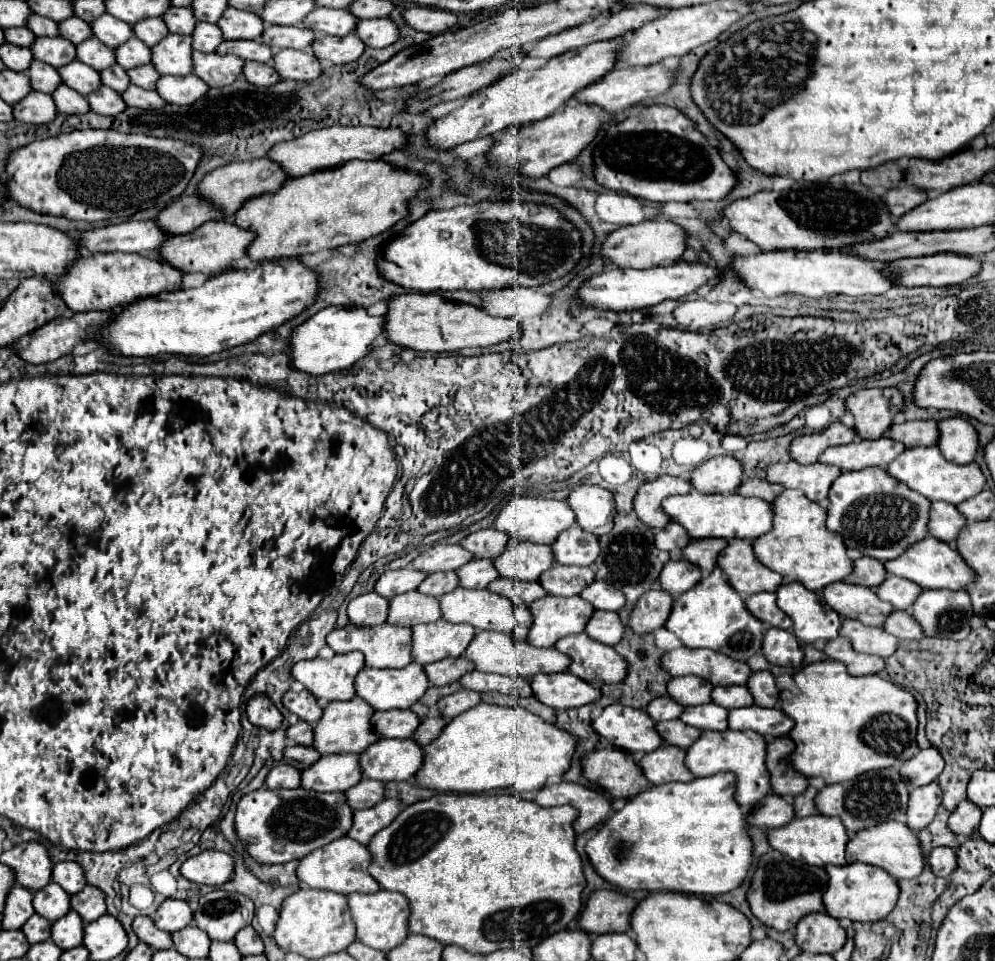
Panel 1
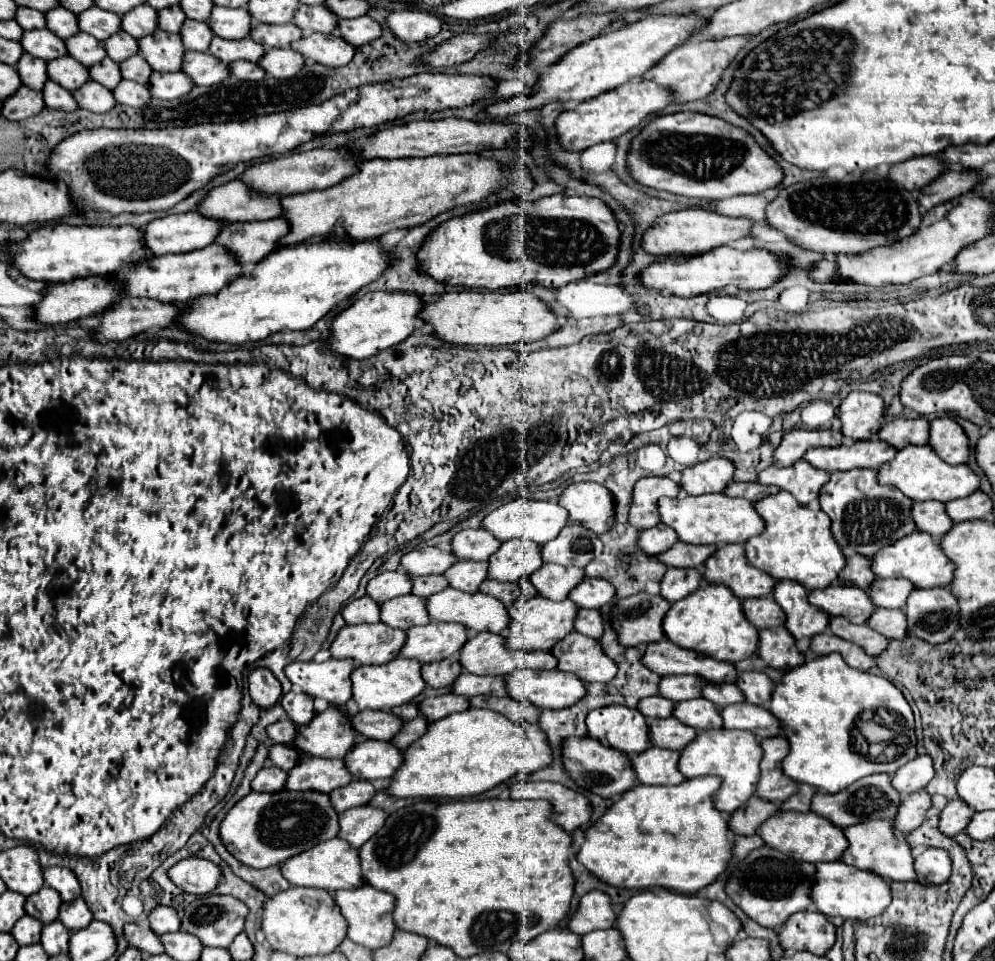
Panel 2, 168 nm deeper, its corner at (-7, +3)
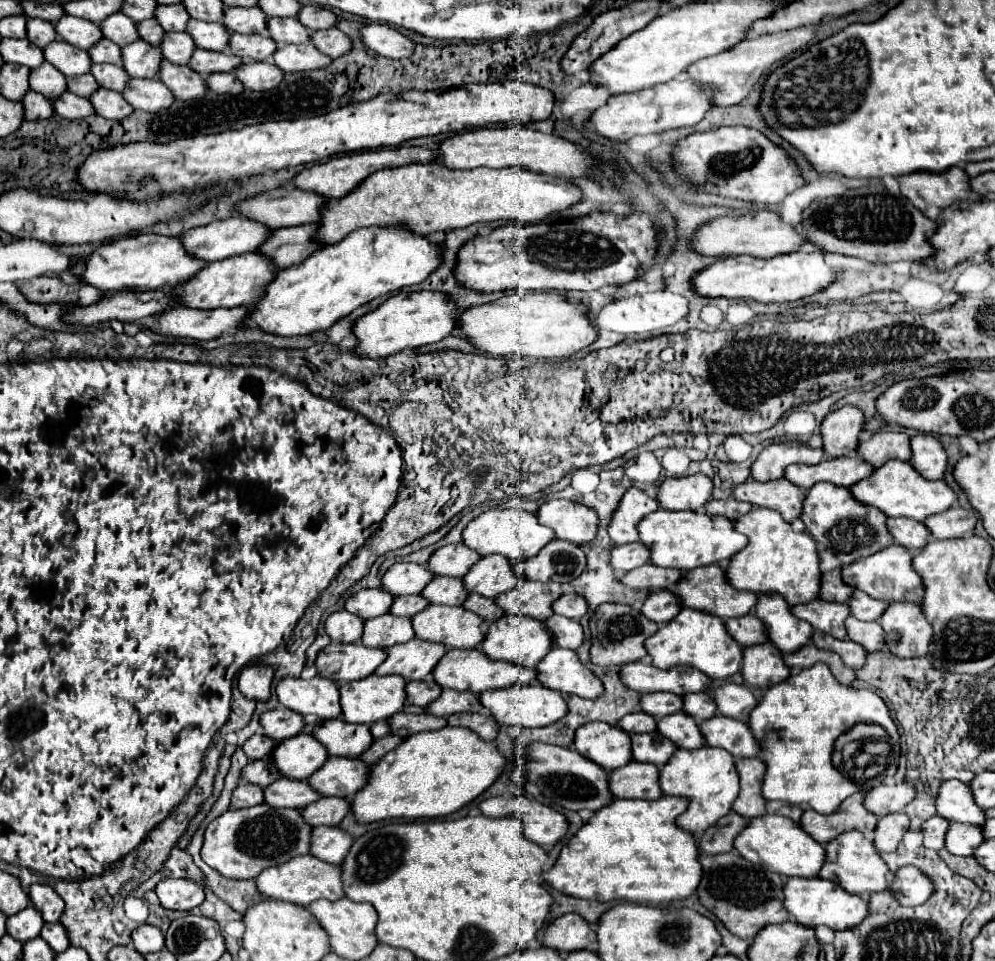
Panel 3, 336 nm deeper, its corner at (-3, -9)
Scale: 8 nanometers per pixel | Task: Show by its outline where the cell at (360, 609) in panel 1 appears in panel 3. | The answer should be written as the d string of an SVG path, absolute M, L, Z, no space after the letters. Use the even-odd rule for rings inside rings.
M336 611L324 621L324 631L332 641L338 643L358 643L362 637L364 621L346 611Z

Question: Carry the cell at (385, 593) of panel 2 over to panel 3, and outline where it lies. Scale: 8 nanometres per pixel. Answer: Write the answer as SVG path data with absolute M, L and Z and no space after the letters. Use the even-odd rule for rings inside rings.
M362 589L346 601L344 609L366 621L388 613L392 601L394 597L390 597L390 593L386 593L384 589Z

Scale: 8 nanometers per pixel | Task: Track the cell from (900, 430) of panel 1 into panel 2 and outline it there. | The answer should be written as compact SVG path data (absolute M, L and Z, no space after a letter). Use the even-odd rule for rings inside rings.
M924 417L918 419L888 419L880 429L880 439L888 441L896 449L908 445L928 445L930 441L930 421Z

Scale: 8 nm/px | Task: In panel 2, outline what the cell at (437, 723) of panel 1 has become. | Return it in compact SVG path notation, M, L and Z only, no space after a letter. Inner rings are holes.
M418 715L416 719L404 723L402 731L392 739L392 743L398 745L398 749L408 749L414 741L418 741L426 733L426 729L428 729L428 719Z

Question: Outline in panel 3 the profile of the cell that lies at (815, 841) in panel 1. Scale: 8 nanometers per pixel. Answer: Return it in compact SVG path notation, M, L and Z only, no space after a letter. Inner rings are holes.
M760 815L748 819L744 831L734 839L734 849L750 863L786 877L816 877L824 863L824 847L814 841L800 825L782 815Z

